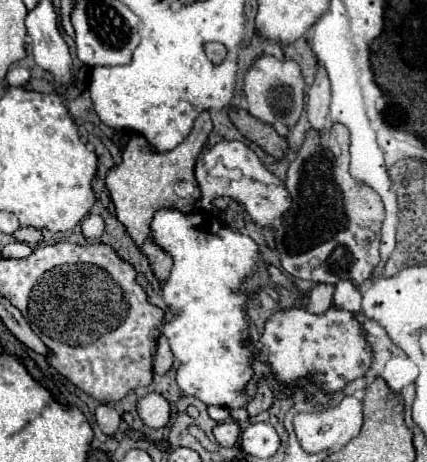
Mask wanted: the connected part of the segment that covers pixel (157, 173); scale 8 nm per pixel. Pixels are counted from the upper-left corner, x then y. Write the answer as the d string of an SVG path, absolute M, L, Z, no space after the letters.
M202 112L198 116L198 120L194 122L190 136L182 144L178 144L178 148L174 148L170 152L156 152L154 148L150 148L150 144L144 136L134 134L122 154L122 164L116 166L114 170L110 170L106 176L106 188L110 190L112 202L116 206L116 216L126 226L128 234L138 244L138 248L148 256L160 284L168 278L168 272L172 268L172 258L164 248L158 248L158 244L154 244L154 238L150 232L150 220L154 218L154 212L158 208L160 210L170 208L170 210L178 210L178 212L192 210L192 204L196 202L196 198L178 198L174 194L174 184L178 180L190 180L196 184L194 164L196 164L200 152L204 150L204 144L208 140L210 132L212 132L210 114Z

